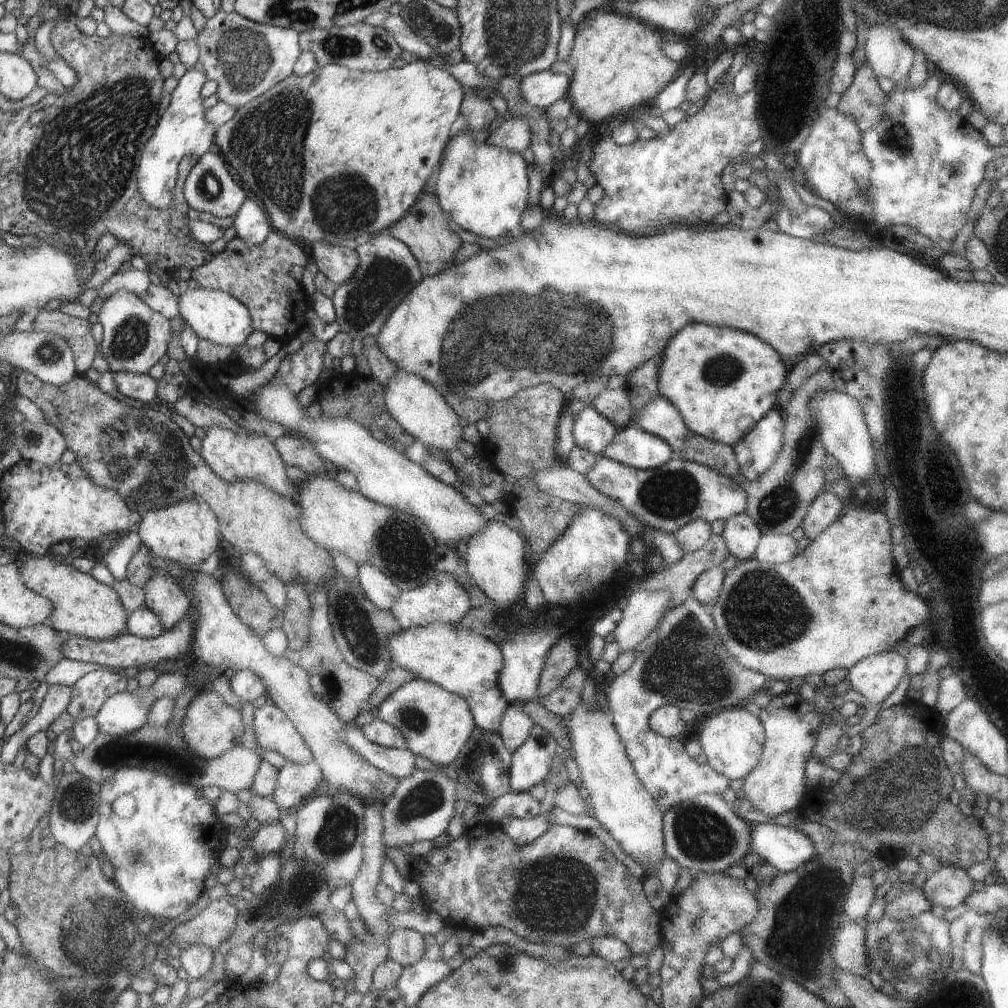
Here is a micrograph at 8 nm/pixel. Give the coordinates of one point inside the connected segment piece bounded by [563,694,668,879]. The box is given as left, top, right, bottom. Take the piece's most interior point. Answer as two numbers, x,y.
621,803

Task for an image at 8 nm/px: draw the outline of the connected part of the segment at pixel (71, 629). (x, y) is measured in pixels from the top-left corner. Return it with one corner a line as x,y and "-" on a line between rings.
32,555
22,568
26,584
35,593
53,601
55,610
50,625
60,633
107,641
116,639
126,630
128,612
118,593
111,585
95,579
90,573
85,574
75,569
71,566
70,558
56,560
49,555

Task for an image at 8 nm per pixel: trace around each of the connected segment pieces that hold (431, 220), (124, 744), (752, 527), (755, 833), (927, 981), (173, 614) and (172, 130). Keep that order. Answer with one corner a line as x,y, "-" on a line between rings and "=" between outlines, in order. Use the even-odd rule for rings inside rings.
422,192
421,198
399,221
388,228
388,232
400,242
403,242
414,255
421,267
424,277
440,275
450,266
454,266
454,254
462,246
460,238
448,228
446,214
438,206
439,200
435,194
-
453,262
453,263
452,263
=
146,723
132,734
121,737
99,732
89,745
75,754
72,760
74,771
92,782
103,783
117,768
137,766
166,773
198,788
214,785
235,793
244,788
250,790
261,762
262,758
255,750
243,746
238,746
217,759
204,760
191,753
180,734
169,733
166,725
154,726
150,723
=
740,514
725,520
722,536
729,554
741,561
754,556
763,534
753,518
=
750,823
751,826
751,852
757,852
768,866
772,866
782,872
796,870
801,864
806,864
817,857
813,840
802,831
793,830
789,827
783,827
775,824
=
930,911
920,913
915,917
908,917
900,921
882,917
874,924
864,921
865,945
867,946
869,958
869,981
879,990
894,997
894,1000
914,1000
926,996
934,982
941,981
945,972
950,969
953,948
950,935
948,934
949,923
942,917
934,916
=
156,571
143,589
144,606
157,613
166,631
173,629
173,626
177,625
192,608
191,600
185,595
181,584
171,575
171,572
=
203,69
187,70
173,91
170,105
158,120
155,133
145,144
137,168
137,187
141,196
155,209
164,209
172,202
178,164
184,154
208,154
216,142
217,126
205,119
205,108
200,90
207,81

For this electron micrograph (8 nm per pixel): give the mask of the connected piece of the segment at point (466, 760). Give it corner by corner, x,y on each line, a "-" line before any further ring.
476,726
470,740
462,747
452,766
456,767
460,780
470,790
483,794
489,800
497,799
511,791
509,785
511,753
498,733

